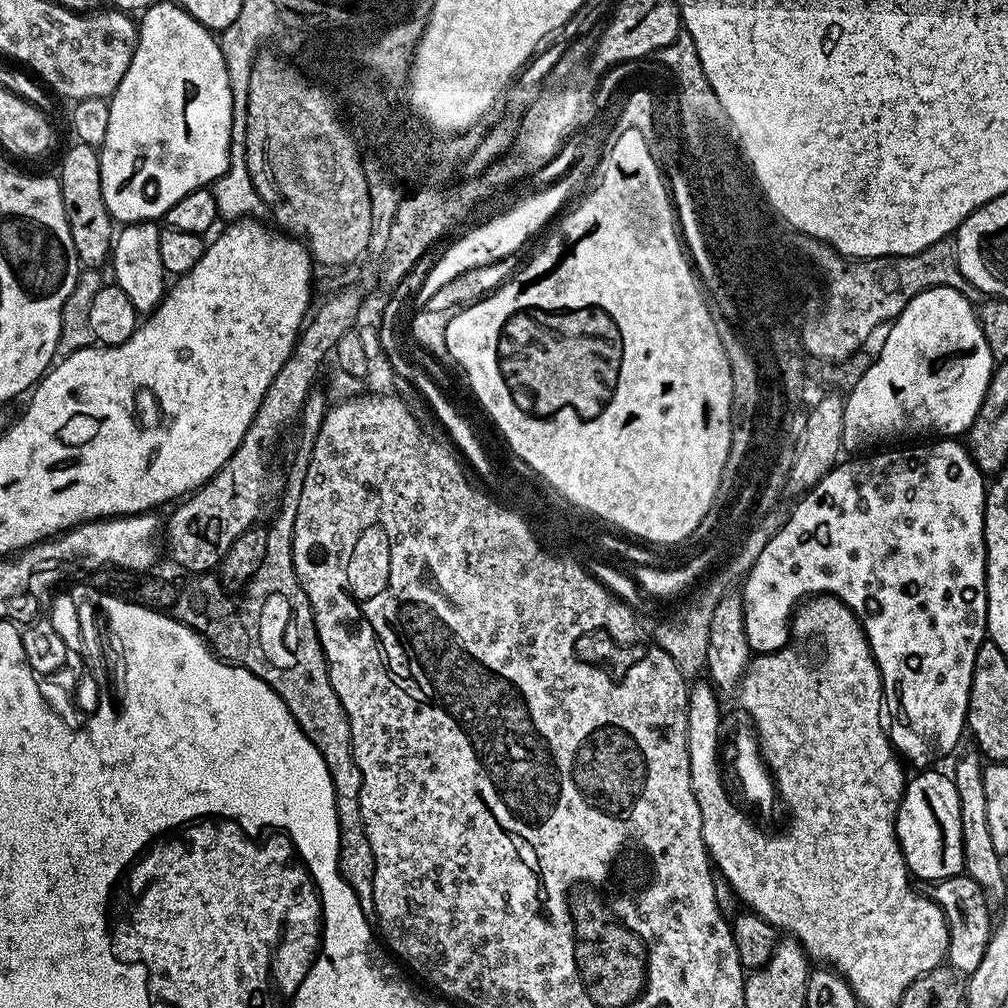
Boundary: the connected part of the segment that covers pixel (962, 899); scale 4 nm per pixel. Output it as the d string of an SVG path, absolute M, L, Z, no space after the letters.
M966 874L937 880L931 888L930 899L943 910L948 923L947 963L957 973L971 974L978 970L978 962L982 962L982 954L986 954L986 946L992 937L994 916L992 920L988 895L984 893L982 886L978 886L978 882L974 882L974 878Z

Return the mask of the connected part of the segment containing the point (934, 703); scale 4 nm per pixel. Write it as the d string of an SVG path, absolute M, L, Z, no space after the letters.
M940 438L935 442L924 442L921 448L900 446L897 452L864 454L859 458L848 458L831 468L814 487L799 497L791 509L791 516L780 530L766 544L766 548L754 562L753 568L744 579L744 621L746 638L753 653L775 654L785 647L788 640L788 619L794 616L794 609L805 598L817 594L837 596L843 604L850 606L860 619L860 625L872 648L872 656L880 668L880 679L884 681L884 703L890 717L890 739L893 748L909 765L932 766L939 756L948 756L956 748L960 735L965 735L968 719L968 699L974 674L974 658L988 630L988 591L986 590L986 546L984 545L984 498L986 476L981 472L972 453L959 439Z

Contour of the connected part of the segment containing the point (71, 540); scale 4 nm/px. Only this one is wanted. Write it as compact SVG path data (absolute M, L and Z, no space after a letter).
M141 512L139 516L114 516L102 520L89 520L86 524L77 524L63 534L32 545L31 555L41 556L50 562L72 560L75 556L85 556L88 560L97 560L100 566L127 568L130 572L148 572L156 560L156 539L162 536L162 520L152 512Z

